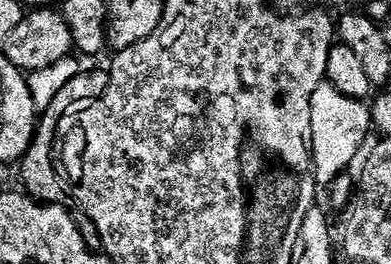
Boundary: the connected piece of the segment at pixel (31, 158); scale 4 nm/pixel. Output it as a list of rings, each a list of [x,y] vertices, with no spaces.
[[[99,69],[93,70],[92,73],[80,71],[73,79],[69,79],[69,83],[65,83],[65,87],[61,87],[61,91],[57,91],[53,103],[49,103],[49,107],[42,110],[37,121],[35,138],[31,140],[29,151],[18,166],[18,169],[20,168],[19,173],[23,176],[24,186],[22,185],[22,188],[28,197],[34,197],[35,200],[42,201],[45,205],[58,205],[68,200],[69,194],[63,188],[63,178],[59,176],[59,165],[57,164],[57,138],[60,136],[59,124],[63,120],[66,122],[81,111],[85,111],[97,104],[105,95],[110,82],[110,72],[103,70],[102,73]]]

